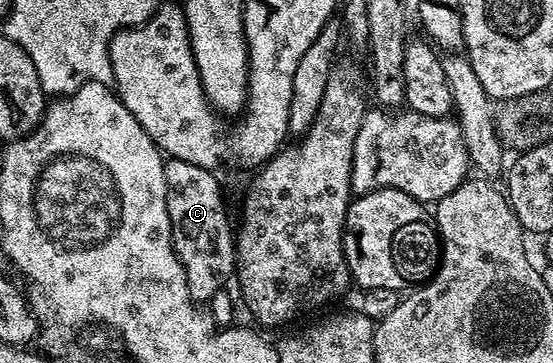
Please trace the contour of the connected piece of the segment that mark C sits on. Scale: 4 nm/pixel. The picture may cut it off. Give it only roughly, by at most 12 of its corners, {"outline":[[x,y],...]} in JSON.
{"outline":[[167,158],[174,251],[206,305],[236,271],[219,176]]}

